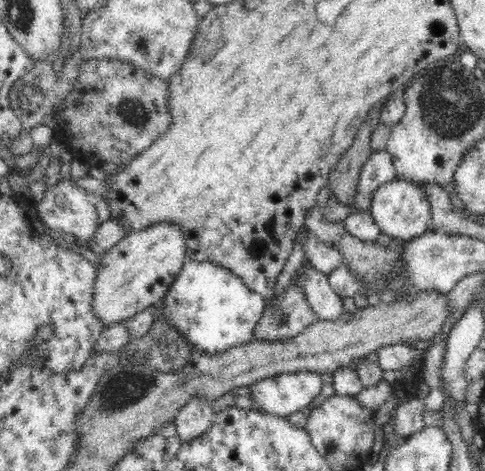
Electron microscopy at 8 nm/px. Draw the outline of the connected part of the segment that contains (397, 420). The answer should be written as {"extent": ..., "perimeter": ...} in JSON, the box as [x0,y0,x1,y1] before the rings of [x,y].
{"extent":[391,394,426,440],"perimeter":[[[422,394],[415,395],[396,408],[396,414],[392,418],[391,428],[397,437],[402,440],[425,427],[422,413],[426,410]]]}

